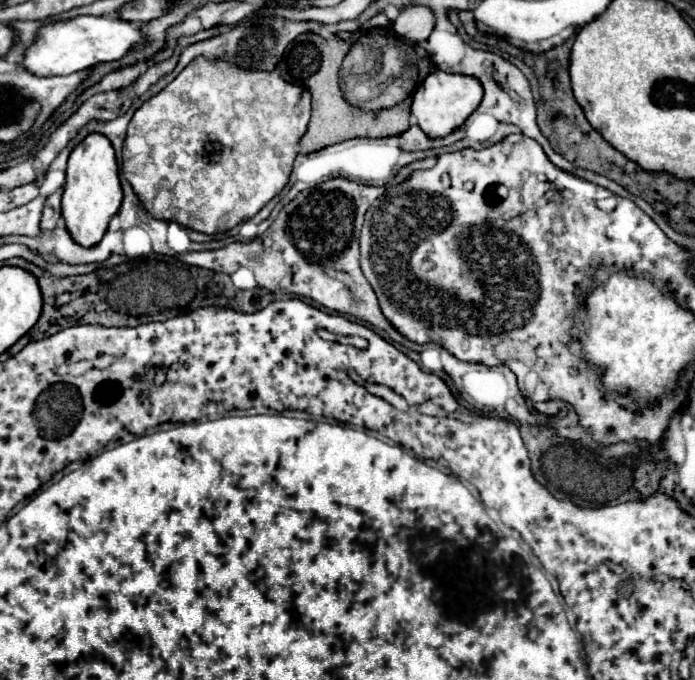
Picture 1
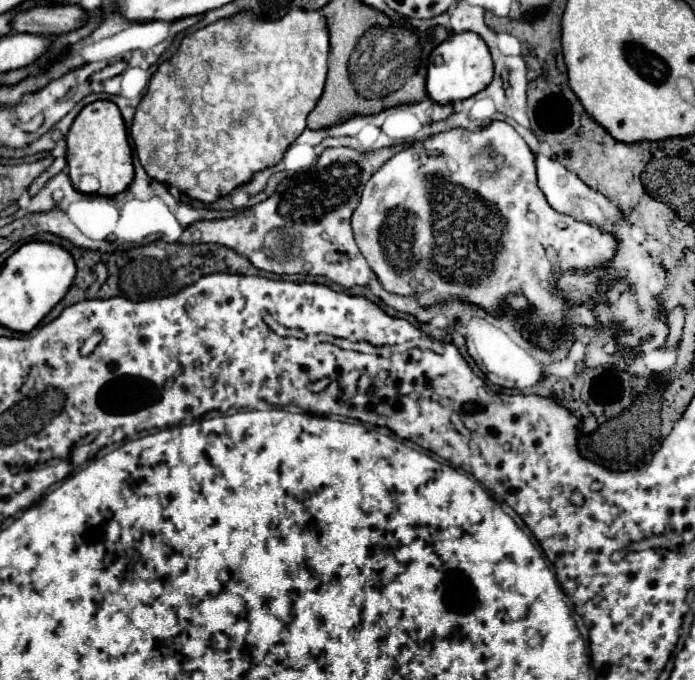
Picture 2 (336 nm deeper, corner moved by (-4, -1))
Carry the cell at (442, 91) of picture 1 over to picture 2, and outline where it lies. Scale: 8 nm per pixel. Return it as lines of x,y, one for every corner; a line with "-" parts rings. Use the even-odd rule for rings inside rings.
454,33
448,41
440,43
432,55
426,77
426,91
438,105
450,105
484,91
492,81
492,57
486,43
476,33

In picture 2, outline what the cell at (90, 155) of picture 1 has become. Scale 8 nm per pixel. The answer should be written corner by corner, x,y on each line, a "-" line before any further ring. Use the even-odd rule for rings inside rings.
94,101
86,105
80,115
74,119
70,131
66,135
67,151
66,161
68,175
72,185
78,187
82,175
94,175
100,181
98,195
114,197
128,189
134,179
132,167
132,151
128,145
128,135
124,127
124,119
118,107
110,101

